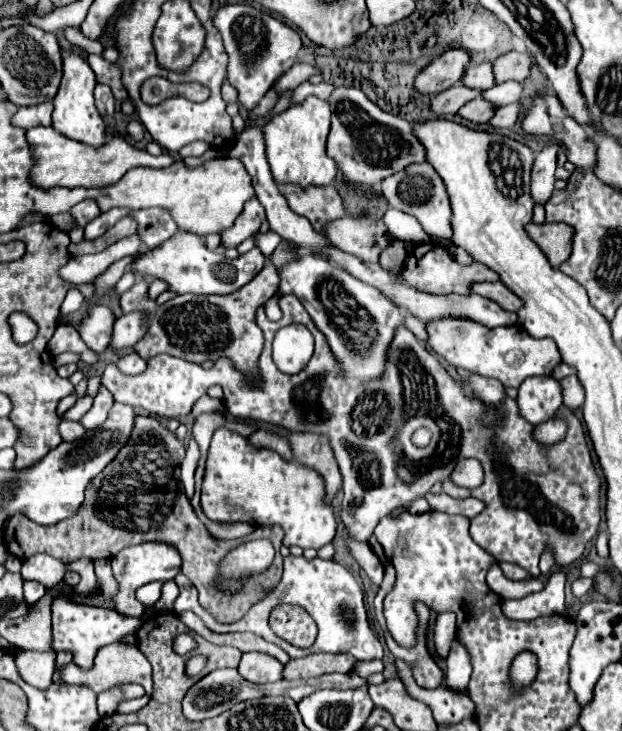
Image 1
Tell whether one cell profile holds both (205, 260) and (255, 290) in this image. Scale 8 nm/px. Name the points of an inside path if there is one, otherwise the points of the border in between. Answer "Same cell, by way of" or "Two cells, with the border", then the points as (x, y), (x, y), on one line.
Two cells, with the border (178, 294), (204, 296), (235, 293), (238, 289), (244, 288), (244, 285), (247, 285), (252, 279), (255, 279), (258, 273), (261, 273), (267, 260)

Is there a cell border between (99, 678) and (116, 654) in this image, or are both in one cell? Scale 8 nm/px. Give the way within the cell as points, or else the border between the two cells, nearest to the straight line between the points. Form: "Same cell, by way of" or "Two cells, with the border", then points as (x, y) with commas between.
Same cell, by way of (112, 667)

